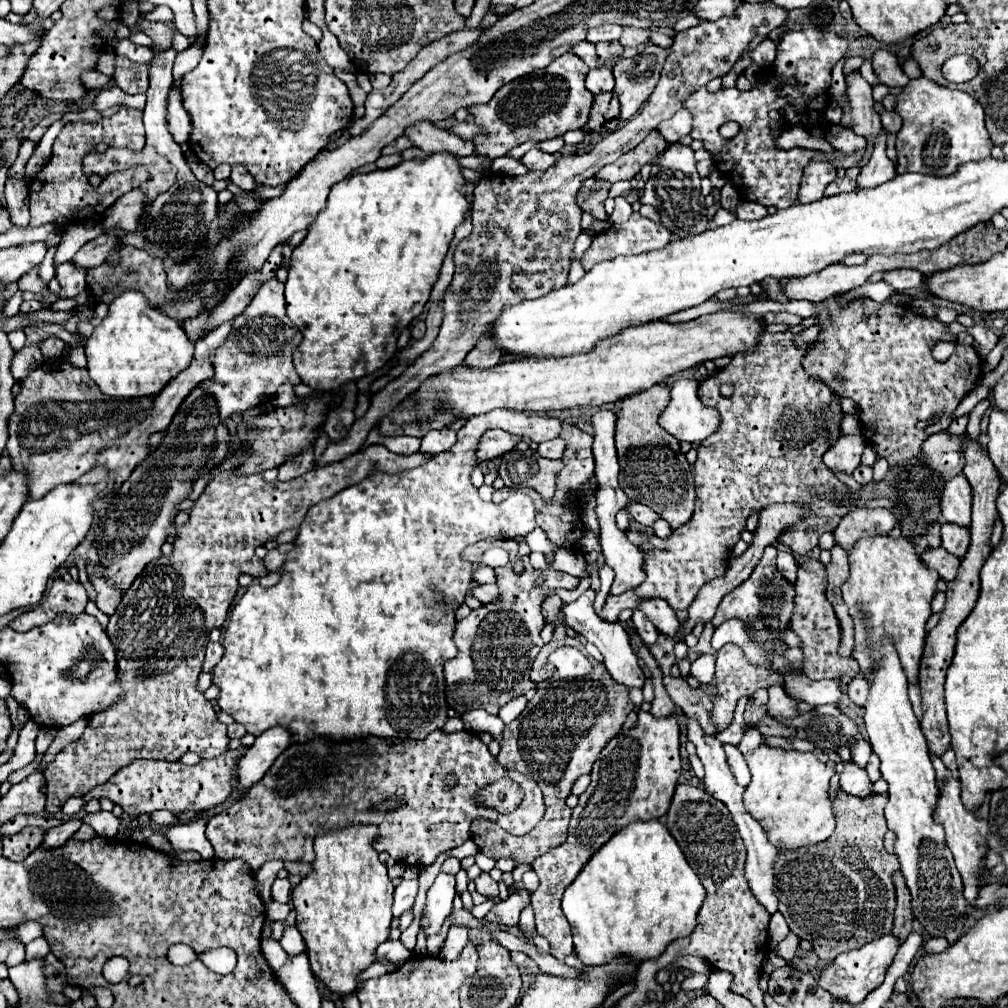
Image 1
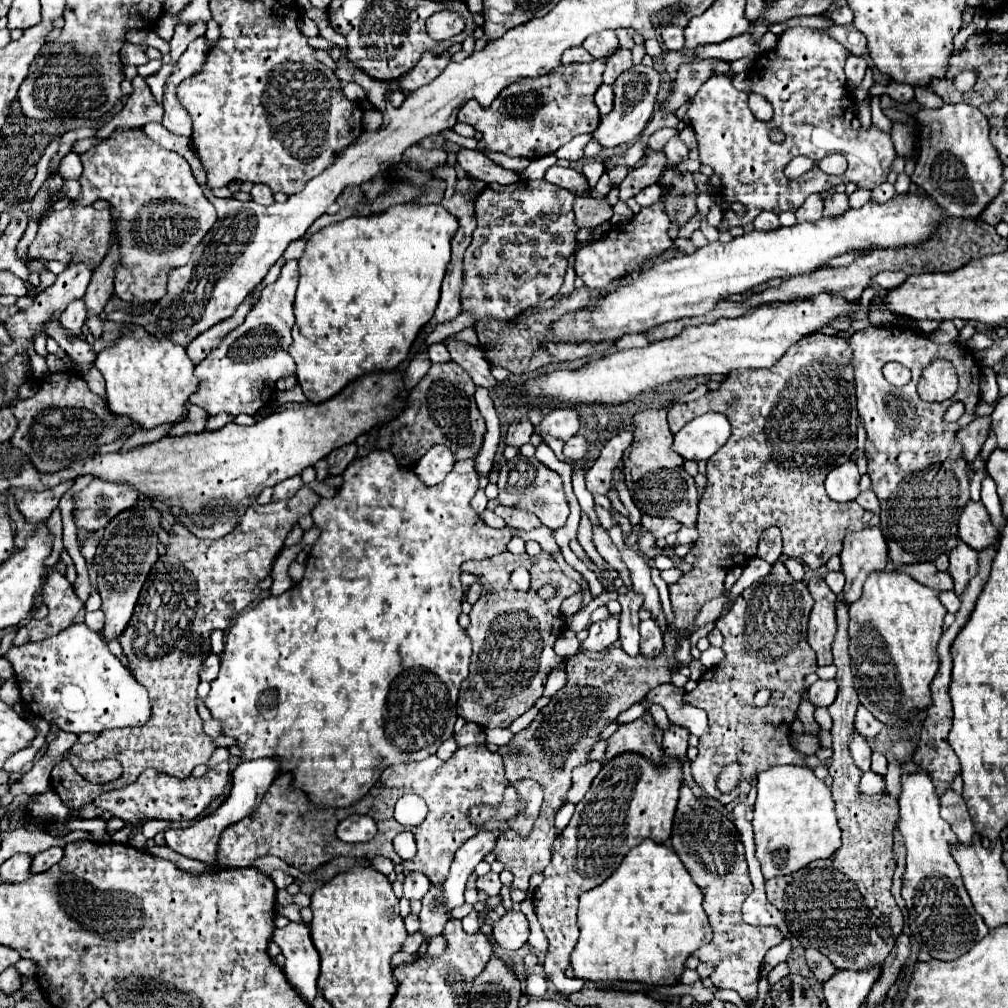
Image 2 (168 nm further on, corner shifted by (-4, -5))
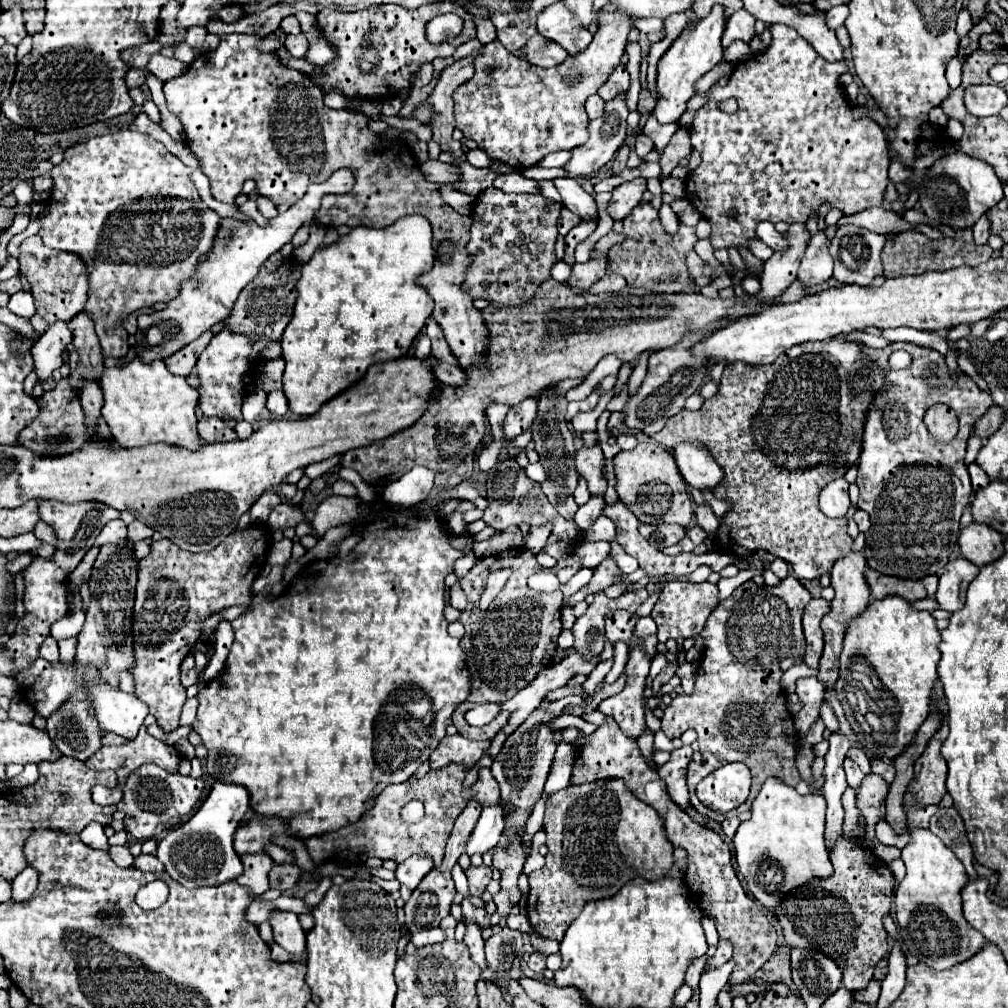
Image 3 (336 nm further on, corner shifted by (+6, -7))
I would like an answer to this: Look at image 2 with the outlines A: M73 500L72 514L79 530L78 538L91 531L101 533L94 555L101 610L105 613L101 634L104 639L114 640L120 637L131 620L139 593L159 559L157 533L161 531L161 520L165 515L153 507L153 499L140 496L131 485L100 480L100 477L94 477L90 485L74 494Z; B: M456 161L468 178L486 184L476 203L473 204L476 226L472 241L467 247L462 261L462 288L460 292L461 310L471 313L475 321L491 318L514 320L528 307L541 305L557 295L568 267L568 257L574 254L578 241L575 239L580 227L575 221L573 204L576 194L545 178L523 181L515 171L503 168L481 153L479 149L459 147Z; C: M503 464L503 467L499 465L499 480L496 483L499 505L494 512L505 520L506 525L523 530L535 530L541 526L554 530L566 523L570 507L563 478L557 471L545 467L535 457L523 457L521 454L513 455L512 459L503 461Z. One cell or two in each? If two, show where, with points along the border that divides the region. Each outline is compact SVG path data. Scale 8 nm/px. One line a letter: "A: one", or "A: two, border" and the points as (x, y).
A: two, border (140, 497), (131, 507), (124, 509), (114, 516), (101, 532)
B: two, border (519, 180), (509, 184), (497, 182), (486, 184)
C: two, border (499, 504), (513, 505), (530, 511), (542, 525)

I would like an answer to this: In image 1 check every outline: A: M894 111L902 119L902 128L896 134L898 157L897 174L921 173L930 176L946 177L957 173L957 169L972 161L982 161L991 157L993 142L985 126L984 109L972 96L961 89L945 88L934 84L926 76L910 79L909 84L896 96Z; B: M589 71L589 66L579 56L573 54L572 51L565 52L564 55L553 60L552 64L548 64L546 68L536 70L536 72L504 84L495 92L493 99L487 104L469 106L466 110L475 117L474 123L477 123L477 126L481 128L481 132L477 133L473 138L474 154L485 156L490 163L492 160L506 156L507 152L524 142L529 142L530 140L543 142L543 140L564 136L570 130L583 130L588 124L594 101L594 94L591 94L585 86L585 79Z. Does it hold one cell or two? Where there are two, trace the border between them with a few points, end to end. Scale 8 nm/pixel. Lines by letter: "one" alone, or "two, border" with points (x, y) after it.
A: one
B: one

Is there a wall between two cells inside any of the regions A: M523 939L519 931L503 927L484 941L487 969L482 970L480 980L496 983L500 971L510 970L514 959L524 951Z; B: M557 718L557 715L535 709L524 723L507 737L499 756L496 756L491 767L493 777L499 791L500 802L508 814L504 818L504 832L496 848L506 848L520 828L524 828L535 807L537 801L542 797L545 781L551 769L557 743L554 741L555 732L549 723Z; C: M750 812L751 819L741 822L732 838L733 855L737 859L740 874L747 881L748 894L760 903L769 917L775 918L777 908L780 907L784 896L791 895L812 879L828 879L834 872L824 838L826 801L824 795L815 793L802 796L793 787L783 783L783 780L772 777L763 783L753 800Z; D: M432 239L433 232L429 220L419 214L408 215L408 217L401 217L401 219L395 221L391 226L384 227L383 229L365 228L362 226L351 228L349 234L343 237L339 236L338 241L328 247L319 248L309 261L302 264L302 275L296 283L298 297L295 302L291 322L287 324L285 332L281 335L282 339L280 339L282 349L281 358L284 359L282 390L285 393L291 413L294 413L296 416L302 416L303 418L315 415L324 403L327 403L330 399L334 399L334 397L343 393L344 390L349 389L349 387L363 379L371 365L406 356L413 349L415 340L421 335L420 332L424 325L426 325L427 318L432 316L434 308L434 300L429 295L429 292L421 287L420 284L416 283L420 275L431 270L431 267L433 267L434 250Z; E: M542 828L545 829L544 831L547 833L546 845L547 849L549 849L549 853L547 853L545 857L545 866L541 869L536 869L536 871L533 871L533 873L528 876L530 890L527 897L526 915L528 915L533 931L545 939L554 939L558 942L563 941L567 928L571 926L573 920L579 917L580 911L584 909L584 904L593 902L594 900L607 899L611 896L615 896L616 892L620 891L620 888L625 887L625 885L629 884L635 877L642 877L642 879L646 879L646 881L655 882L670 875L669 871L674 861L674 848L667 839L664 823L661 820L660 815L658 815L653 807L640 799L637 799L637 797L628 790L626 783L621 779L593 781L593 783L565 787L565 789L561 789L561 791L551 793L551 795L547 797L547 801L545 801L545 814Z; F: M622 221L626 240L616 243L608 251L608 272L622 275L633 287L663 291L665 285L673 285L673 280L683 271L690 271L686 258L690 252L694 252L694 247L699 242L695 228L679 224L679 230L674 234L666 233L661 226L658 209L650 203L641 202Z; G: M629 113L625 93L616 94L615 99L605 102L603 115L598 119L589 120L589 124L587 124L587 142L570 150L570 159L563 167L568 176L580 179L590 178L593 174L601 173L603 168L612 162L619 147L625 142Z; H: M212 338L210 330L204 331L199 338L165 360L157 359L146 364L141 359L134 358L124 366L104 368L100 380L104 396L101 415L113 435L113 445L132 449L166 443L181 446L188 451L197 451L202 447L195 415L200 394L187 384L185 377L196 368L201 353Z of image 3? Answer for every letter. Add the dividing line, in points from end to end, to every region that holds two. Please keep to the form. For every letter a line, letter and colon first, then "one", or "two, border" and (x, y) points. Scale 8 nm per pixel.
A: one
B: one
C: one
D: one
E: one
F: one
G: one
H: two, border (164, 360), (166, 367), (173, 374), (184, 378)

